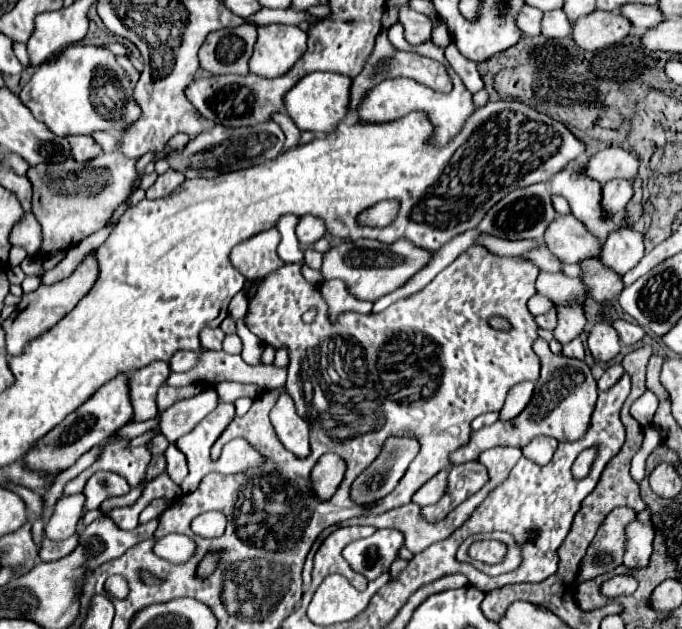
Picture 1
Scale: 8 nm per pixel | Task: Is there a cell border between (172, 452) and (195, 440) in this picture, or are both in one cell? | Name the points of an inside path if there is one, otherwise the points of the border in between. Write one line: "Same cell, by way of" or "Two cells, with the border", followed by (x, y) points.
Two cells, with the border (174, 443), (174, 445), (184, 454), (188, 466), (188, 474), (186, 475), (186, 478), (183, 480), (183, 483), (180, 485)

